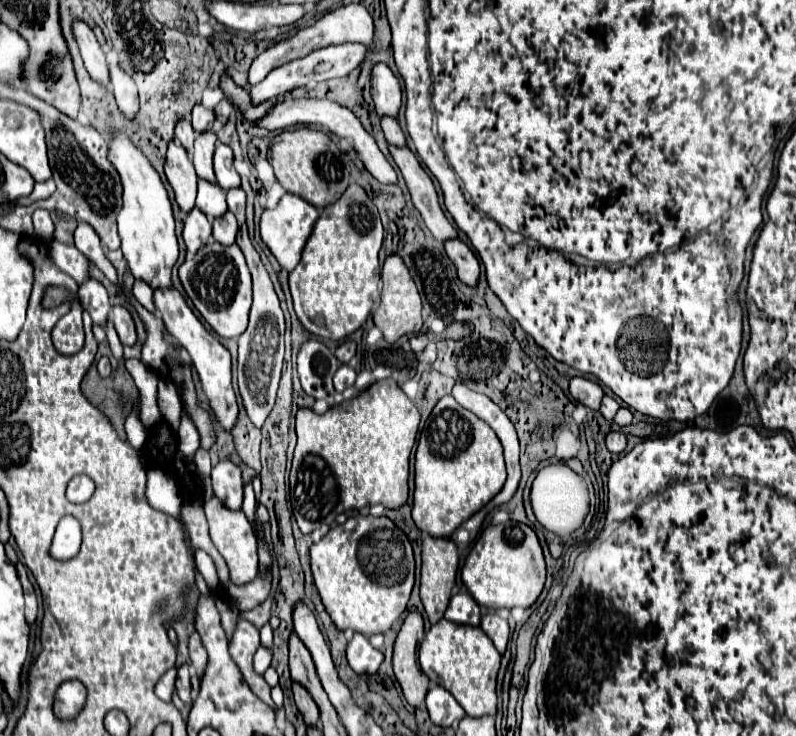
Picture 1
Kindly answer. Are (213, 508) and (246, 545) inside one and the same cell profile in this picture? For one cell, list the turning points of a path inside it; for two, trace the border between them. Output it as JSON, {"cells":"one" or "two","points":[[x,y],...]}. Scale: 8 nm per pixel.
{"cells":"one","points":[[226,528]]}

